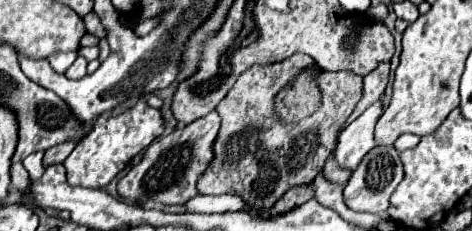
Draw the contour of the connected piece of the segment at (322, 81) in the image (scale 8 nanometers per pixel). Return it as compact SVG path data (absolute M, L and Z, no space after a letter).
M294 53L280 63L252 65L248 71L240 73L234 87L216 107L222 125L214 141L214 159L196 183L198 193L238 195L250 207L248 211L256 215L268 213L288 189L316 179L336 147L338 131L362 97L362 77L352 71L322 71L316 77L322 91L320 109L304 121L280 123L274 115L274 95L306 65L312 65L312 57Z

